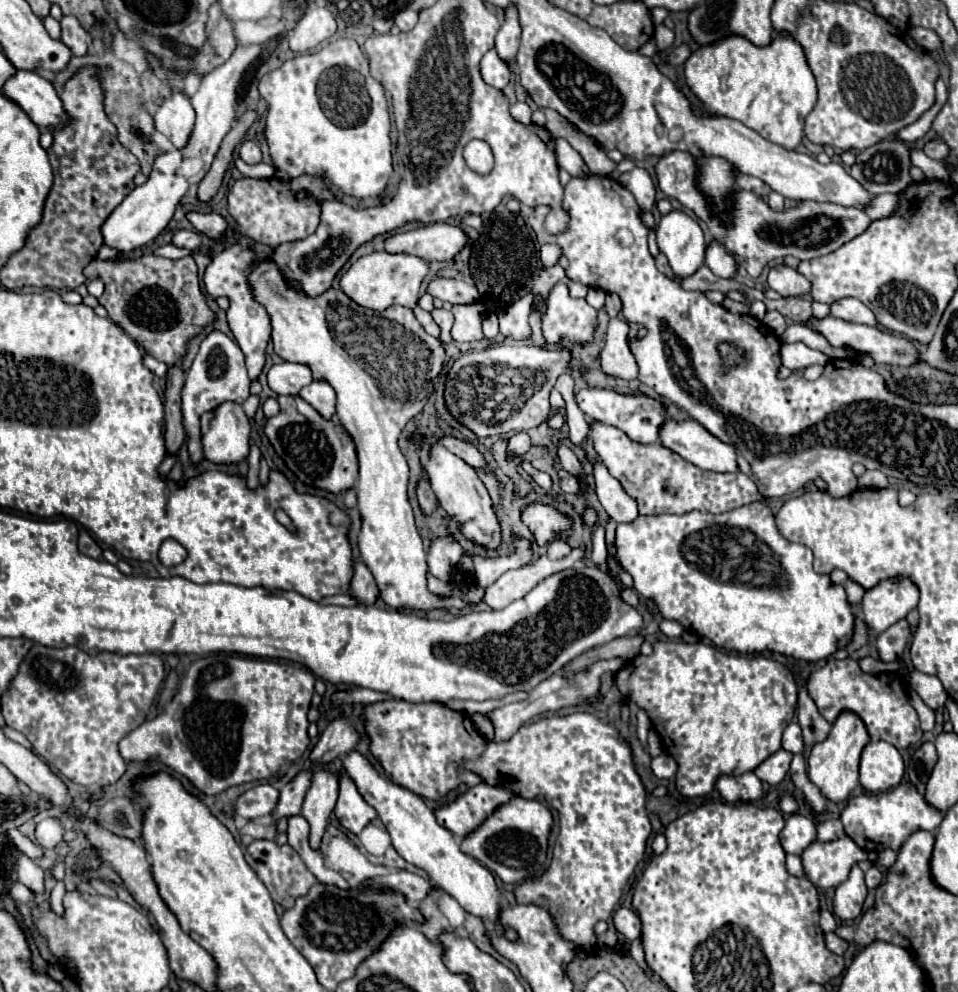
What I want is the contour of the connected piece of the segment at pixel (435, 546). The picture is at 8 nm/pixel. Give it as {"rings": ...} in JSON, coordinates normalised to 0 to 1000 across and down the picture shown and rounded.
{"rings":[[[472,538],[457,540],[449,546],[447,552],[447,577],[453,579],[459,585],[470,585],[472,571],[478,569],[478,565],[484,560],[484,552],[478,544],[474,544]]]}

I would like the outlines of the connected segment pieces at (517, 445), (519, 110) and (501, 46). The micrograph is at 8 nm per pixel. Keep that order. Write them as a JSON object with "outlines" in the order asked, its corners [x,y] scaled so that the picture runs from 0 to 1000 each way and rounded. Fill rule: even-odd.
{"outlines":[[[[541,435],[541,438],[534,438],[530,442],[530,452],[528,452],[528,462],[534,464],[534,462],[547,462],[547,458],[553,454],[555,446],[553,446],[553,440],[549,435]]],[[[539,103],[539,105],[532,109],[532,113],[534,113],[534,117],[537,117],[541,123],[545,123],[545,125],[553,125],[553,123],[555,123],[555,121],[553,121],[555,111],[553,111],[553,107],[551,107],[549,103]]],[[[532,4],[526,10],[526,24],[518,34],[518,50],[522,58],[526,58],[530,65],[537,63],[539,52],[543,44],[543,24],[541,24],[541,10],[537,4]]]]}

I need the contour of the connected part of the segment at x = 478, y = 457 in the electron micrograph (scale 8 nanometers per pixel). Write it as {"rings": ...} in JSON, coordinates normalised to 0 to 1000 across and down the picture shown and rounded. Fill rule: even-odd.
{"rings":[[[468,440],[468,442],[461,442],[459,448],[466,450],[470,456],[474,456],[476,460],[480,460],[484,466],[489,466],[489,468],[495,470],[495,472],[507,472],[507,470],[509,470],[507,464],[505,464],[505,460],[503,460],[503,458],[499,456],[499,452],[493,450],[491,446],[476,444],[476,442]]]}

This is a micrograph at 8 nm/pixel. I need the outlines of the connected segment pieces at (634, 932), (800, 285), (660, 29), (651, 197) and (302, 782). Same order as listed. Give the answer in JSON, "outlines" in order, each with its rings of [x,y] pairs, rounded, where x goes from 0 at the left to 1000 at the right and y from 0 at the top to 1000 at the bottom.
{"outlines":[[[[645,915],[645,919],[641,921],[641,933],[658,950],[668,944],[668,935],[670,935],[666,921],[658,915]]],[[[823,268],[804,270],[802,288],[818,300],[846,296],[846,290],[848,290],[848,286],[843,286],[843,280],[839,280],[837,276],[833,276],[829,270],[823,270]]],[[[687,24],[687,26],[685,26],[683,40],[685,40],[687,50],[695,50],[695,48],[697,48],[697,46],[704,42],[704,32],[701,32],[699,28],[695,28],[693,24]]],[[[662,169],[658,173],[647,175],[645,179],[647,185],[651,185],[664,200],[664,204],[668,206],[668,210],[672,214],[681,214],[683,206],[685,206],[685,192],[683,192],[683,183],[678,179],[678,175],[672,169]]],[[[326,776],[313,778],[309,782],[309,786],[305,786],[301,792],[296,792],[292,796],[290,810],[288,810],[286,819],[284,819],[284,829],[290,829],[292,825],[305,825],[305,823],[313,821],[317,800],[324,794],[324,782],[326,782]]]]}

